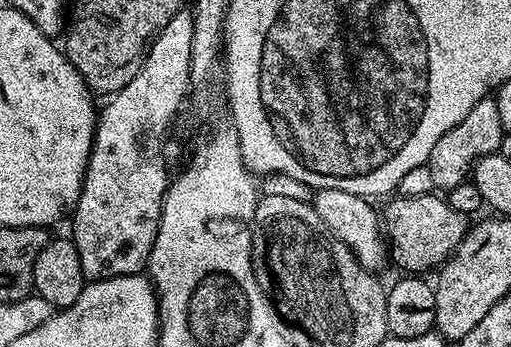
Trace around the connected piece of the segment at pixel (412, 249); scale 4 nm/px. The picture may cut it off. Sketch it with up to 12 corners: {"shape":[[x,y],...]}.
{"shape":[[435,193],[385,209],[390,260],[411,275],[442,266],[468,214]]}

